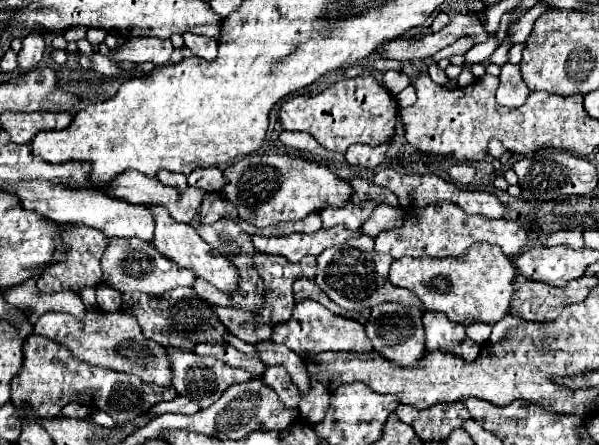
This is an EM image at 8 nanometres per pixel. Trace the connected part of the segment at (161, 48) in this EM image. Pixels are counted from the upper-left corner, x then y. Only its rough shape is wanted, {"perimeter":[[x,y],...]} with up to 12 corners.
{"perimeter":[[131,37],[111,50],[115,62],[153,62],[163,66],[171,40]]}

